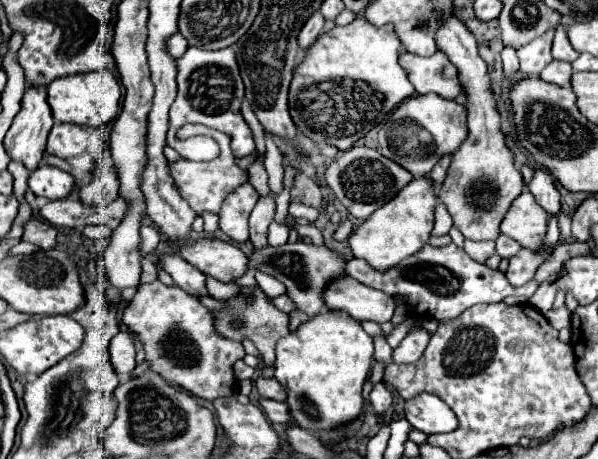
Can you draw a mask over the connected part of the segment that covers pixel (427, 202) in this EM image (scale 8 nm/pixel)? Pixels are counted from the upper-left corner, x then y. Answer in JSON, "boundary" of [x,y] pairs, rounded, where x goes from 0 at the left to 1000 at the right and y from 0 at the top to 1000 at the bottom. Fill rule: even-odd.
{"boundary":[[[702,383],[692,392],[692,401],[682,401],[682,410],[676,410],[676,418],[662,427],[662,436],[652,436],[649,444],[642,444],[642,453],[632,453],[582,519],[592,562],[605,562],[625,588],[645,593],[666,580],[676,562],[696,553],[709,532],[716,532],[719,505],[726,497],[729,410],[732,405],[722,401],[712,383]]]}

